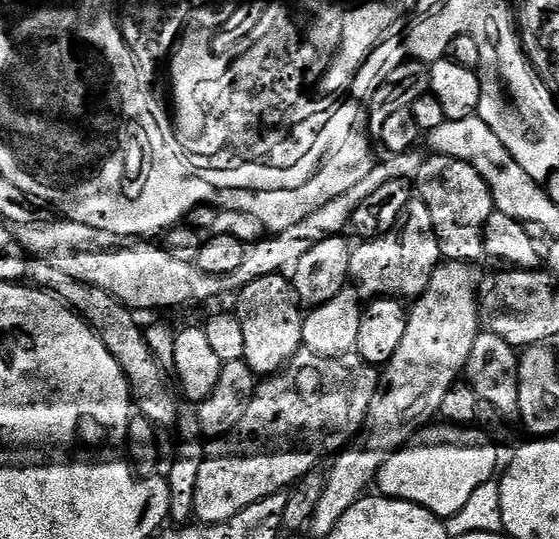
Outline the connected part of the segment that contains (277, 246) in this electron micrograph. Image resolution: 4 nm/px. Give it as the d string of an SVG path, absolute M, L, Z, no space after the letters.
M412 148L403 154L384 157L384 162L382 159L376 164L369 172L369 176L365 176L365 180L359 181L354 188L349 188L349 192L337 196L337 200L329 200L329 204L321 204L321 208L317 208L317 212L311 213L310 216L305 216L305 220L301 220L301 224L293 224L293 228L285 228L285 232L264 236L259 241L250 243L245 252L245 260L241 260L241 265L235 271L225 272L225 276L213 276L207 272L201 272L199 266L194 262L177 260L177 256L169 256L169 252L163 249L162 245L155 243L154 246L151 243L154 241L140 240L135 236L126 238L120 234L98 230L89 224L81 224L74 220L62 220L63 222L32 220L26 225L18 227L17 242L20 242L29 253L36 254L41 261L48 262L53 269L68 274L66 276L68 279L85 282L88 286L96 286L109 292L114 298L125 303L132 312L167 310L170 306L183 306L186 302L211 302L214 298L225 297L226 294L228 296L238 294L241 288L245 288L245 284L253 284L253 280L261 280L261 276L278 274L294 267L295 262L301 260L301 256L305 256L305 252L309 252L309 248L313 248L313 244L321 244L321 240L340 237L344 233L343 229L346 231L350 227L353 212L357 212L357 204L361 204L361 200L371 196L381 184L387 184L389 180L401 178L414 179L415 173L419 171L424 160L424 155L418 154L417 151L418 149Z

